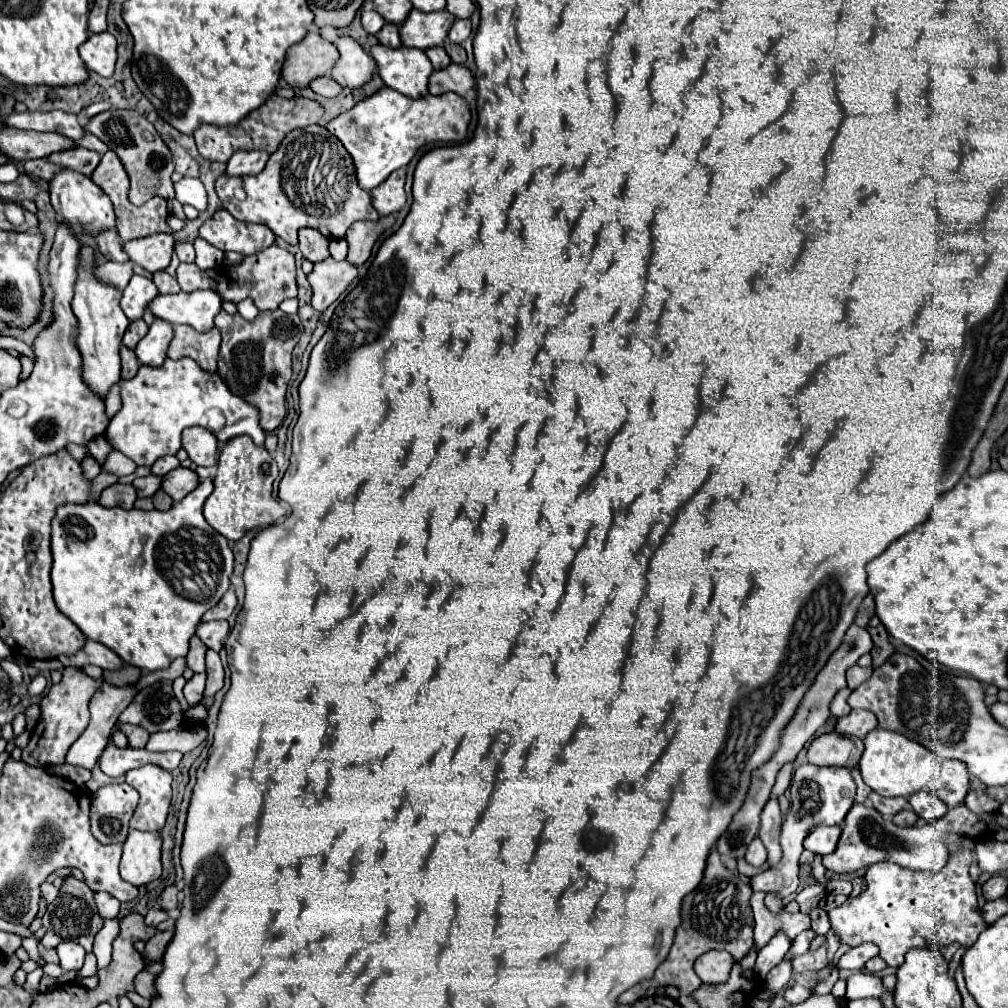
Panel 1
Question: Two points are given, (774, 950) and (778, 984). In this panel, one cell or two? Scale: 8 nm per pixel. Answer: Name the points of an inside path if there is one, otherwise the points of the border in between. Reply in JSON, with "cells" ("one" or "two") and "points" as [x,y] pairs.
{"cells":"two","points":[[764,982],[766,981],[767,975],[770,973],[770,970],[772,970],[774,966],[777,966],[783,959],[785,959]]}

